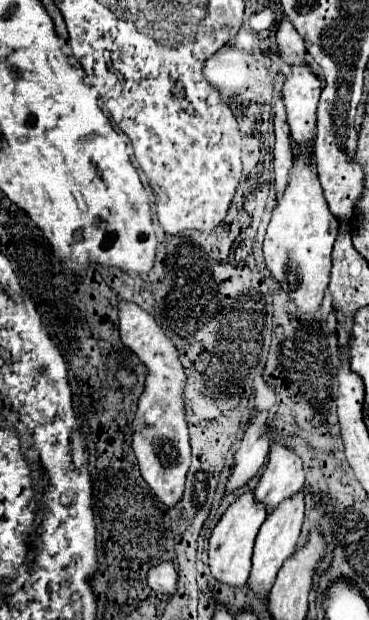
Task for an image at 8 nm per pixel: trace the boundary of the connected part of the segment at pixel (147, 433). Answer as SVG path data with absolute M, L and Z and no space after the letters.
M119 298L119 336L121 342L137 354L137 358L147 366L149 374L145 380L145 390L139 396L137 410L143 416L143 428L133 432L133 452L139 462L139 470L151 490L159 496L161 502L173 506L185 486L185 474L191 464L191 448L187 436L187 422L185 422L185 406L183 406L183 382L185 374L179 362L179 354L175 346L171 346L169 338L157 326L153 316L137 306L135 302Z

